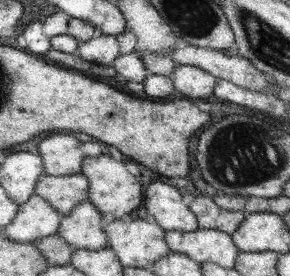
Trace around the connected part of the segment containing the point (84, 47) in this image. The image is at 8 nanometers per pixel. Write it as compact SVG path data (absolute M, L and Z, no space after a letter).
M98 34L95 38L80 43L75 54L88 62L106 66L113 66L116 58L121 56L117 38L109 34Z

